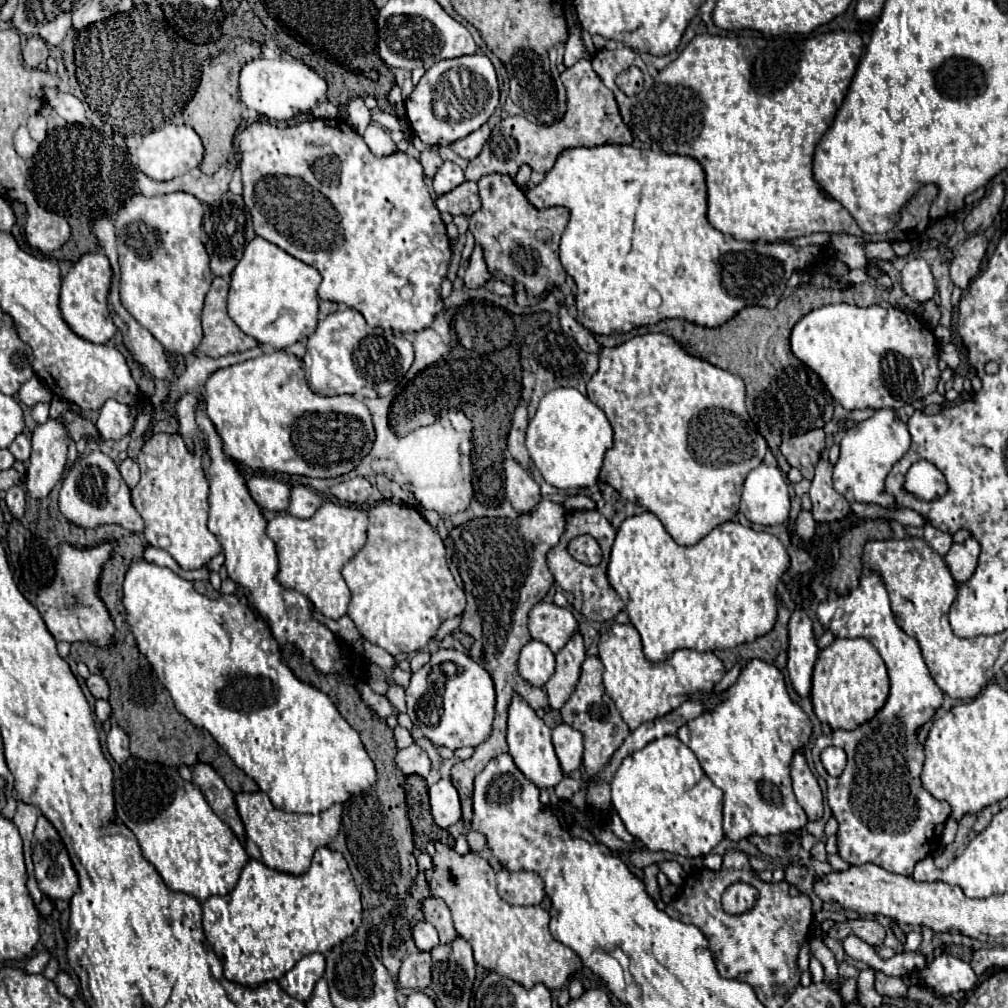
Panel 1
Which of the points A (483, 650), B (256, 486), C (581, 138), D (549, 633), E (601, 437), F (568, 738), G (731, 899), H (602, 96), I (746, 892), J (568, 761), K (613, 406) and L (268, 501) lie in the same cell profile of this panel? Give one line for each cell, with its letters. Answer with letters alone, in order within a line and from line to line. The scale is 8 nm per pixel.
A
B L
C H
D
E
F J
G I
K

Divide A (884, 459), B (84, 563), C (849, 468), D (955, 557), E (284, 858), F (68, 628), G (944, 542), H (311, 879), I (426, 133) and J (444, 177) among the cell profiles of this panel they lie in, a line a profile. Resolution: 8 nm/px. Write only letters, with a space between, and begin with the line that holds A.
A C
B F
D
E
G
H
I
J

